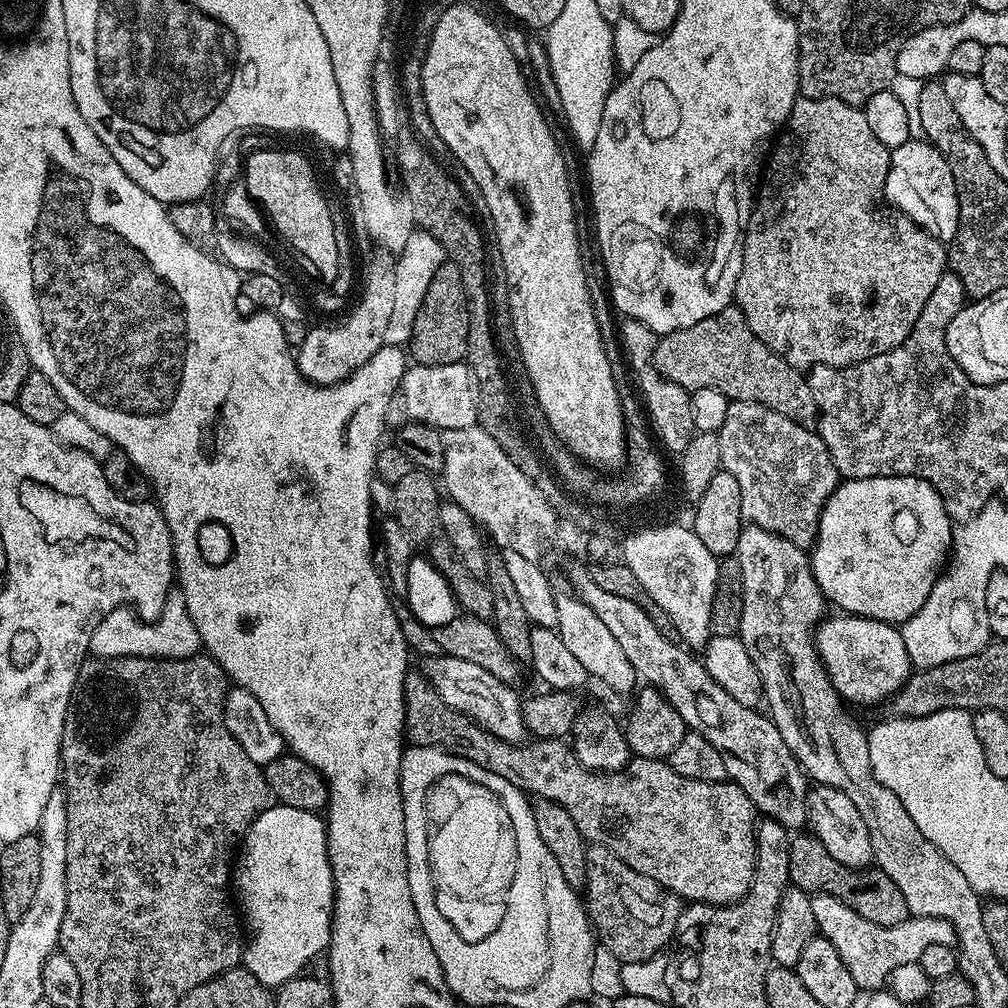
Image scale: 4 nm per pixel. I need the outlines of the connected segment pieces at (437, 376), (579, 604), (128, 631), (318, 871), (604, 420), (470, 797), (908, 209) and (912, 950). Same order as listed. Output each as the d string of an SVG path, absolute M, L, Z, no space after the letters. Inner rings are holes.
M466 362L446 366L413 363L400 379L398 390L390 402L388 424L424 423L439 430L470 427L477 423L479 390L478 378L474 378L474 370Z
M557 595L556 605L558 606L558 622L555 629L560 633L562 642L572 654L582 662L582 666L588 672L593 681L605 683L611 686L613 693L628 692L637 687L638 677L634 666L630 666L630 661L626 659L626 654L622 654L621 646L618 646L617 638L610 634L605 623L598 618L594 610L580 600L579 595L570 596Z
M179 590L168 593L166 606L158 619L151 622L140 619L131 607L116 608L94 630L90 638L90 652L96 658L123 656L152 656L155 660L185 660L201 651L200 635L186 610L184 596Z
M276 802L249 826L248 835L242 841L242 852L243 848L244 857L241 860L239 857L234 868L234 896L246 929L242 964L265 988L276 990L301 975L310 962L327 949L332 937L334 878L328 857L328 830L317 813Z
M464 2L444 9L420 65L422 94L430 114L432 132L452 151L456 164L474 178L485 199L486 216L492 219L496 244L500 247L498 264L504 270L508 287L508 309L512 315L519 359L532 381L537 402L545 412L553 434L584 464L599 470L623 469L625 421L619 388L610 358L606 358L590 290L587 289L587 271L580 256L582 240L576 233L576 208L572 205L565 153L560 152L559 142L552 137L549 117L541 101L532 97L524 81L525 73L510 54L501 29L495 28L478 9Z
M440 772L440 776L432 776L428 780L428 788L424 788L424 864L428 864L428 884L432 884L432 904L436 904L436 912L440 912L440 920L452 928L452 936L460 940L460 944L484 944L484 940L492 940L500 928L504 928L502 920L508 920L508 908L512 908L512 888L516 888L516 872L520 872L520 840L516 840L516 820L512 820L512 812L508 812L508 804L504 804L504 796L496 792L496 788L488 788L484 780L476 780L476 776L464 776L464 772Z
M910 138L891 149L888 177L884 187L885 201L897 212L904 213L917 226L925 228L941 242L952 242L958 230L958 194L954 174L946 158L924 138Z
M812 896L814 906L814 922L816 931L824 936L838 950L842 962L846 962L846 970L854 977L857 989L880 990L887 985L890 974L898 970L898 966L906 966L906 962L917 962L926 946L957 943L956 930L950 922L930 918L929 916L909 915L907 920L898 922L898 926L878 926L862 918L846 906L846 902L838 902L833 896Z

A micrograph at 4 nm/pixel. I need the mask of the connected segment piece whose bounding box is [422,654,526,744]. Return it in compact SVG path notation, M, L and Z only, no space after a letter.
M443 654L430 656L423 661L423 664L422 675L431 682L442 702L446 702L446 706L470 717L478 726L482 726L487 732L506 742L525 743L524 710L521 697L516 697L515 687L504 684L473 662L456 660L452 656Z

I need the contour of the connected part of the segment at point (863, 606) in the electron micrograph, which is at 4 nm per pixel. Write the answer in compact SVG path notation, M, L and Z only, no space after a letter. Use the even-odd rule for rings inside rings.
M917 476L845 479L837 484L820 515L816 542L810 549L812 573L825 601L837 604L841 613L900 626L932 597L935 582L949 561L953 535L954 521L930 482Z

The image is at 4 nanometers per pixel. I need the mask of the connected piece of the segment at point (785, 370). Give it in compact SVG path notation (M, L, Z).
M738 307L723 308L718 314L710 314L710 318L702 318L702 322L694 322L694 326L659 337L654 362L662 378L683 388L722 390L729 401L758 402L799 424L812 426L817 423L816 398L808 385L807 375L766 347L758 334L750 330Z

